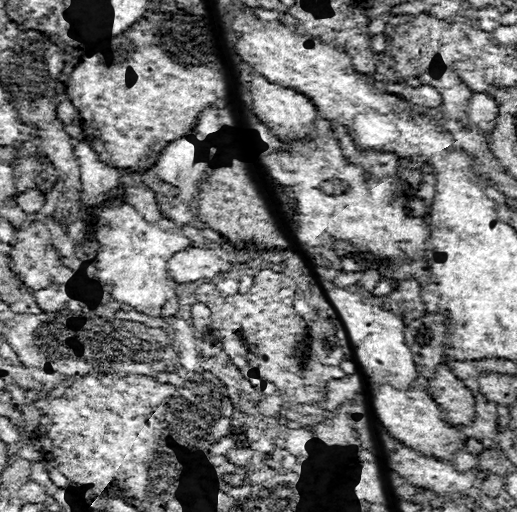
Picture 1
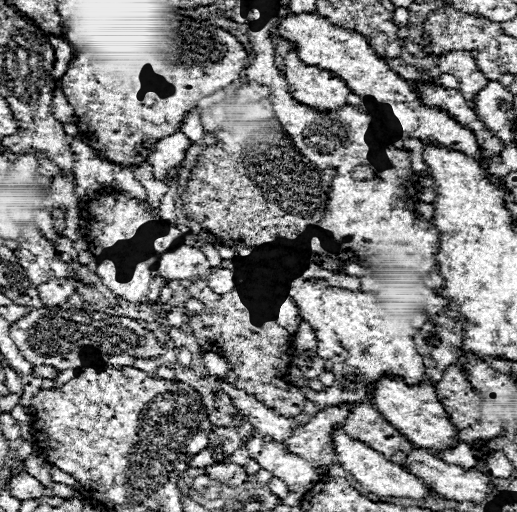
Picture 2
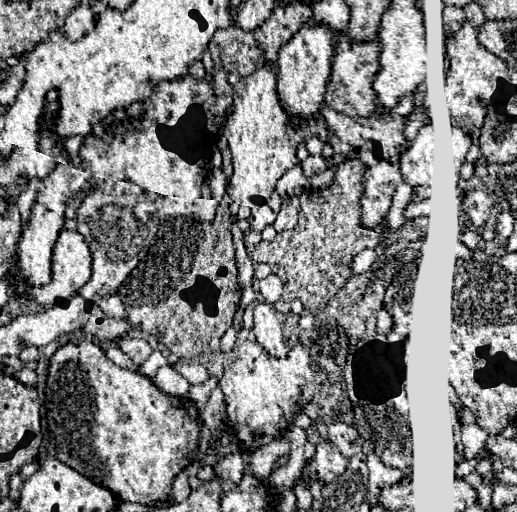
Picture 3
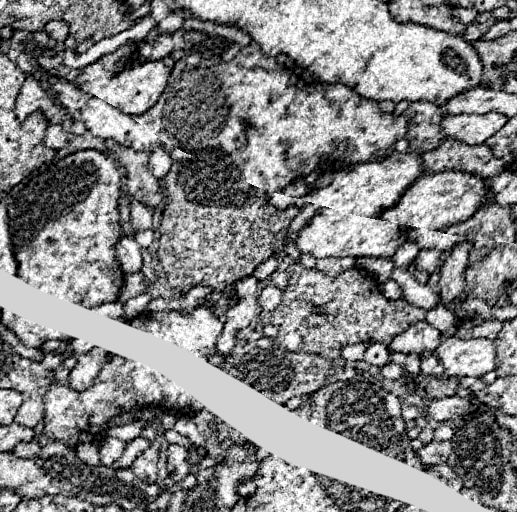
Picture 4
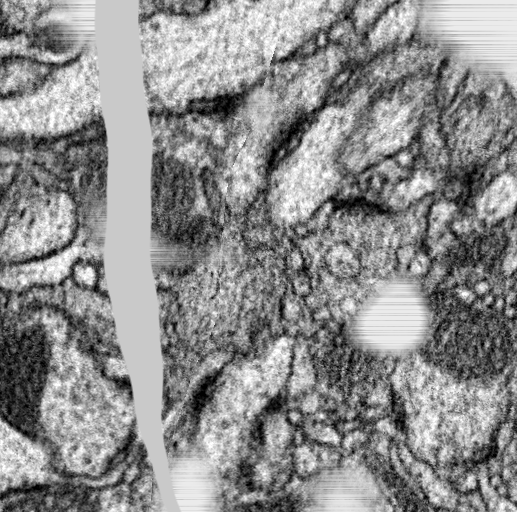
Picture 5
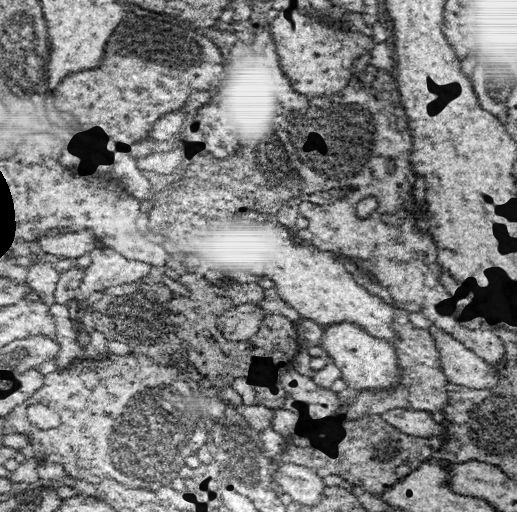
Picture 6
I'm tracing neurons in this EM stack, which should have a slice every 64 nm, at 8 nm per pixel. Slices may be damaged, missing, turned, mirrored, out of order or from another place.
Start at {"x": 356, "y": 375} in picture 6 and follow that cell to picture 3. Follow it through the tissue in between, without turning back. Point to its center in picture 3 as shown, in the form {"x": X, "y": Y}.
{"x": 300, "y": 68}

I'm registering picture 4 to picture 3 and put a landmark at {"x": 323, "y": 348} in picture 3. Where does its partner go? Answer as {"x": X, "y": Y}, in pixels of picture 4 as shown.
{"x": 258, "y": 369}

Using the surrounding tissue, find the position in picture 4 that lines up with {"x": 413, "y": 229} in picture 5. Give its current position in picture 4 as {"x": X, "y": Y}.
{"x": 393, "y": 327}

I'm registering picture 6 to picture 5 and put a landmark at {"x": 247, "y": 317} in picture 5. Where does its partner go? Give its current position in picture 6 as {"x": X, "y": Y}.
{"x": 185, "y": 220}

